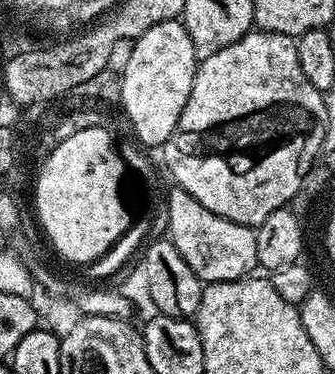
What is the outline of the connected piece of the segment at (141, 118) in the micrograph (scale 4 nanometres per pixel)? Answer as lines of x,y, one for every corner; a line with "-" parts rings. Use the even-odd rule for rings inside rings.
180,20
158,22
134,41
122,69
121,108
132,123
131,135
144,146
162,146
178,126
178,118
190,98
198,61
196,47

